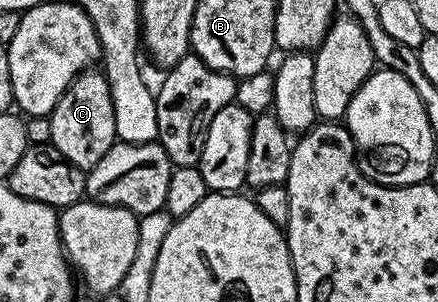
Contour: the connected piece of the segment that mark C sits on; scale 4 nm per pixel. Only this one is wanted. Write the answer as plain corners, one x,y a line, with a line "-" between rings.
85,71
77,75
58,99
48,122
52,132
51,145
62,151
74,167
85,171
93,169
98,159
102,159
102,155
106,155
106,151
118,141
114,127
114,99
110,99
108,79
103,72

